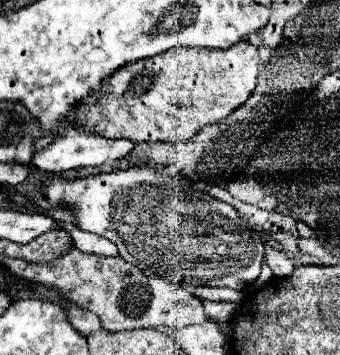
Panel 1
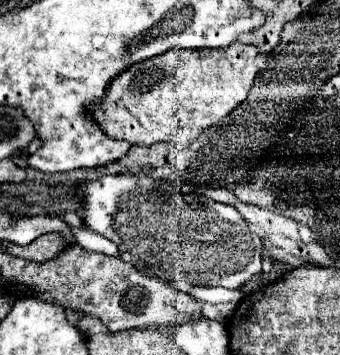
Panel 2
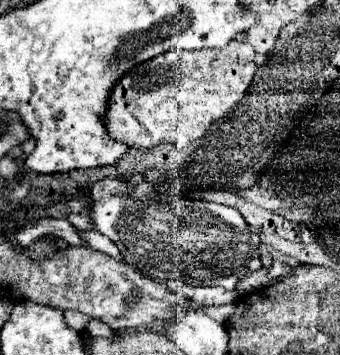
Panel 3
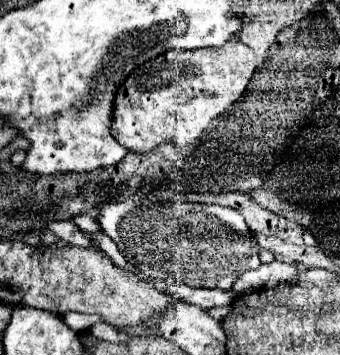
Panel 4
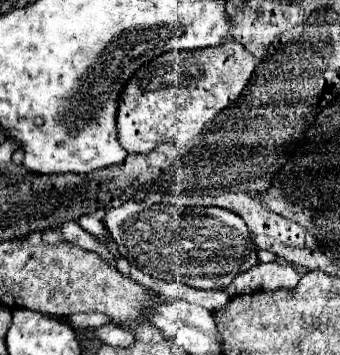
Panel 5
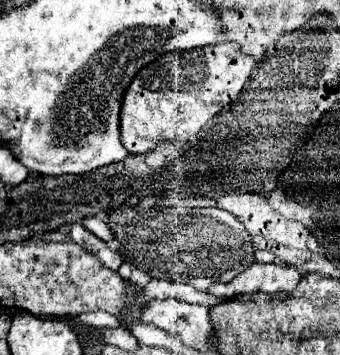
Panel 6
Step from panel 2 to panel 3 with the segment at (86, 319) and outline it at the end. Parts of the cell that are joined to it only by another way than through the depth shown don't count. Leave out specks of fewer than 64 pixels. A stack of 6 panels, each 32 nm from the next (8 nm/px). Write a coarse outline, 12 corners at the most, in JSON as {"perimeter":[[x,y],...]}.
{"perimeter":[[92,320],[86,326],[90,336],[118,336],[108,324]]}

